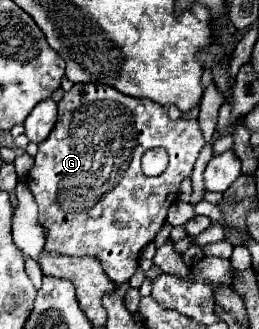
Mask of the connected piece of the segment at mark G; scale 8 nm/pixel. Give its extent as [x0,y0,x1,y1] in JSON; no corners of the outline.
[28,84,204,282]

